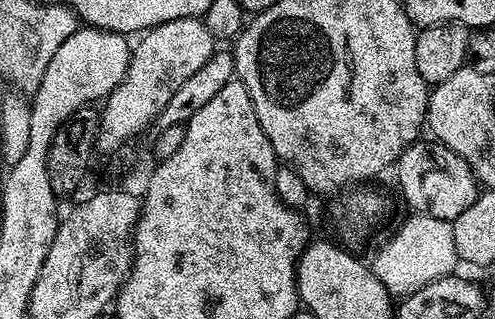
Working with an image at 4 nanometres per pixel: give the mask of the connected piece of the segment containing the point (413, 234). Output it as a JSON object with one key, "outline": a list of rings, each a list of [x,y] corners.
{"outline":[[[408,214],[397,226],[396,233],[377,250],[376,257],[370,260],[370,267],[393,298],[409,296],[438,278],[453,275],[457,271],[458,261],[451,223],[442,218]]]}

